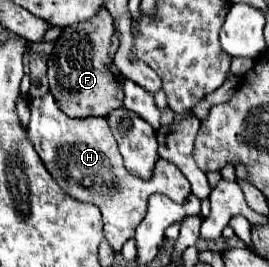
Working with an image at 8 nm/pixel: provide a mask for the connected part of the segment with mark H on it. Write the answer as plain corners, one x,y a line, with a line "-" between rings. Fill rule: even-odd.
51,93
31,101
31,121
27,133
57,185
73,199
93,203
101,209
105,239
113,251
121,251
123,243
135,235
135,227
145,217
147,199
151,193
167,195
175,203
183,203
191,193
189,181
167,159
157,161
157,167
153,169
153,175
149,179
137,179
125,169
118,145
113,141
113,133
105,119
71,119
57,107

